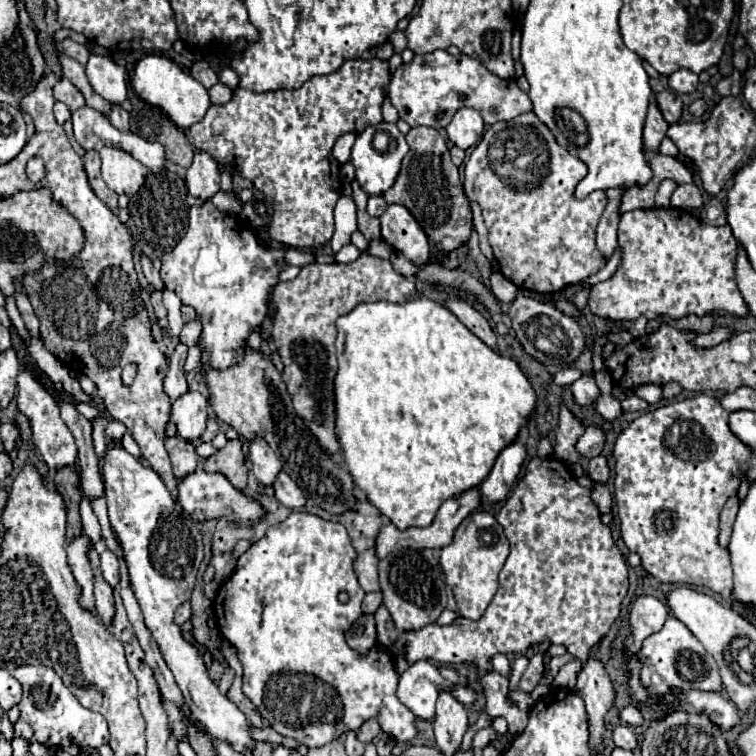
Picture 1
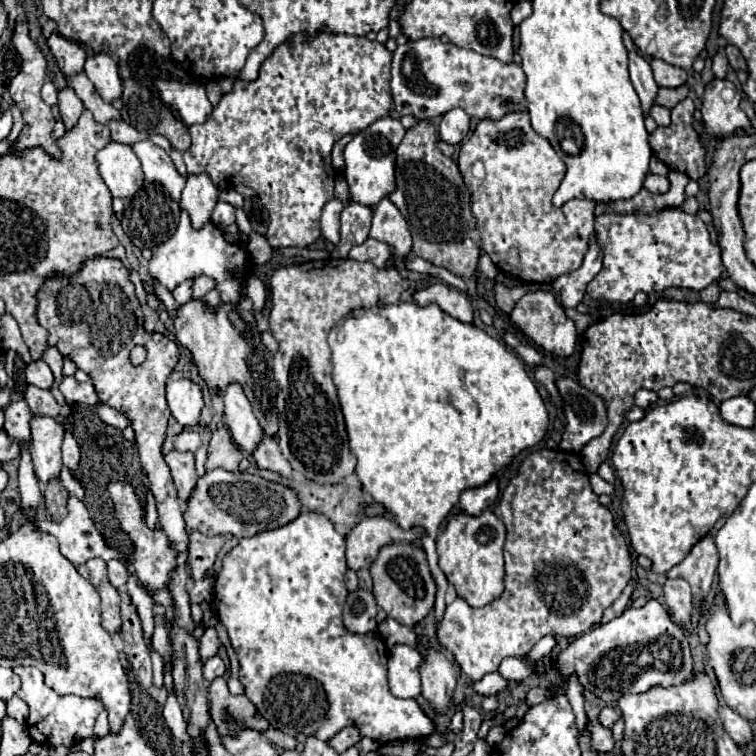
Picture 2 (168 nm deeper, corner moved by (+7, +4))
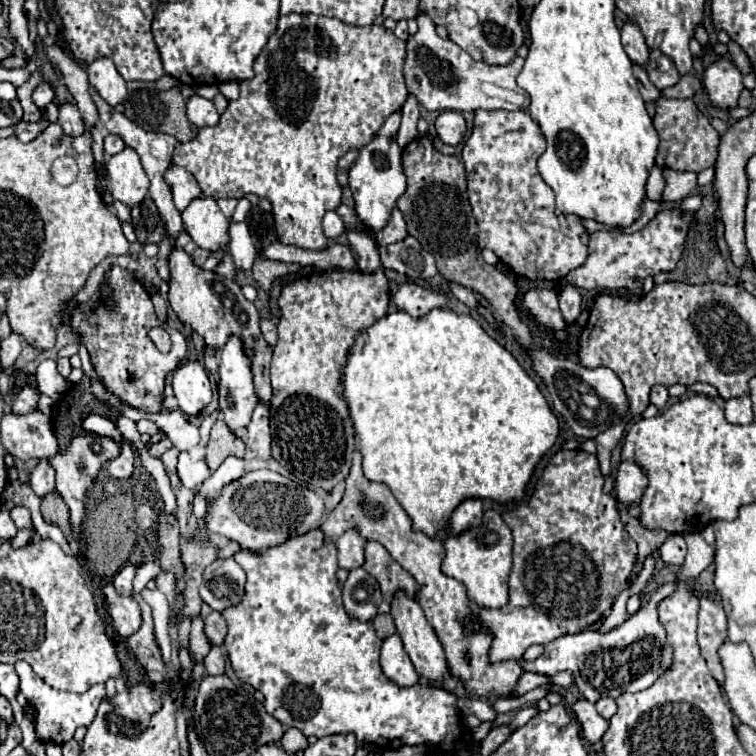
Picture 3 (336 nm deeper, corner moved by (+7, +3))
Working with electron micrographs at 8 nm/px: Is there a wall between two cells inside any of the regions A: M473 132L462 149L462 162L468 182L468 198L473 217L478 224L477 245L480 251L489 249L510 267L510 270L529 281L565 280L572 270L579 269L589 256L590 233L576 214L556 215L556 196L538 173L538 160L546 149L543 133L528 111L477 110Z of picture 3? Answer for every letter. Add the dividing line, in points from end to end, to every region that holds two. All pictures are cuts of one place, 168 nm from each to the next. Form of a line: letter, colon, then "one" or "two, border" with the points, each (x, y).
A: one

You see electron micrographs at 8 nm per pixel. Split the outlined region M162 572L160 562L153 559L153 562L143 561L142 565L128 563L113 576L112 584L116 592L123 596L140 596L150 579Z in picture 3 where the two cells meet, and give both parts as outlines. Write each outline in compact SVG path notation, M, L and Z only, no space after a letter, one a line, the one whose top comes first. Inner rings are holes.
M153 559L153 562L143 561L142 565L137 566L136 578L134 578L134 593L135 596L140 596L143 589L146 587L150 579L155 575L162 572L160 562L157 559Z
M132 563L123 565L123 568L113 576L112 584L116 592L123 596L135 596L134 578L136 578L137 566Z

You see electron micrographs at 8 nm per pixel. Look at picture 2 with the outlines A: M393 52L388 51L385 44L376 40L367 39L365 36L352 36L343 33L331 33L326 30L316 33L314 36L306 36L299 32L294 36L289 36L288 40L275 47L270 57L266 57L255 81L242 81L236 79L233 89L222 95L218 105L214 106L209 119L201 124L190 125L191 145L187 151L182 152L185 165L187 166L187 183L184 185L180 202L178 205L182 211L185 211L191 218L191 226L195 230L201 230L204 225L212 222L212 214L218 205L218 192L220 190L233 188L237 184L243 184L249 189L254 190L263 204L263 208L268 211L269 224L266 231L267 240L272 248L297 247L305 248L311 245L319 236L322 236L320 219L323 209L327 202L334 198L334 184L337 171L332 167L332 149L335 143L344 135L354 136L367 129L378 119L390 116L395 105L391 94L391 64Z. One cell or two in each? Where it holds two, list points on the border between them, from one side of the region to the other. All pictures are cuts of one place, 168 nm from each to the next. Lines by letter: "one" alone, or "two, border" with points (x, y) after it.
A: two, border (188, 176), (204, 172), (218, 191)

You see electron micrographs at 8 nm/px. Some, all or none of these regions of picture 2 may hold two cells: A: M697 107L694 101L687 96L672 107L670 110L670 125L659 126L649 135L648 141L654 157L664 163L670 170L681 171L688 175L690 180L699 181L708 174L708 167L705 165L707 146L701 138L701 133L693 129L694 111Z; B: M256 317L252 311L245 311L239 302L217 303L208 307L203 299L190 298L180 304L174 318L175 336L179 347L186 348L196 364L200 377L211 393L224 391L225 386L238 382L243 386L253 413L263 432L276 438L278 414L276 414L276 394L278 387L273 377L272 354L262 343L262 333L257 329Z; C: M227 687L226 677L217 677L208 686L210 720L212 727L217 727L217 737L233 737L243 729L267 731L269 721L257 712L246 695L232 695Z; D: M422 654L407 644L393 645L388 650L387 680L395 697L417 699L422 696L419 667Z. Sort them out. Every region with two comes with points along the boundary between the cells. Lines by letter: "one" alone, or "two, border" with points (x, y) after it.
A: one
B: one
C: one
D: one

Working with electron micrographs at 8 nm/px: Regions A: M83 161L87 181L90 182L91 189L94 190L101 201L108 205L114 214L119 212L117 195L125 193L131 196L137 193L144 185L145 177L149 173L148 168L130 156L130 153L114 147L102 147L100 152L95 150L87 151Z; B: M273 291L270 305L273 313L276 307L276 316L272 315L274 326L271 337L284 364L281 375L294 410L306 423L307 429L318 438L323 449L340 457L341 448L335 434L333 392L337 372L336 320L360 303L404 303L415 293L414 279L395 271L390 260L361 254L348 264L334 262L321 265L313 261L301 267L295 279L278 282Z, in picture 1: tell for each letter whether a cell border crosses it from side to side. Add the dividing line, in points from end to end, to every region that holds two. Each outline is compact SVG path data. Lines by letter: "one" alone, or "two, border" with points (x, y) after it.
A: two, border (99, 152), (101, 177), (105, 184), (117, 194)
B: one

